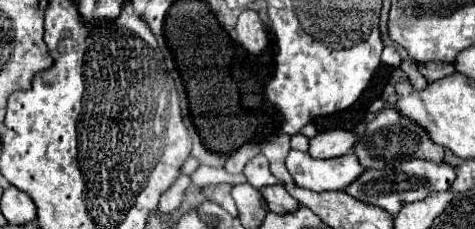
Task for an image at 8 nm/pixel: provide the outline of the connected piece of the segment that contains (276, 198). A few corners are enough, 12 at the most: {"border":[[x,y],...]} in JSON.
{"border":[[281,183],[263,187],[273,213],[293,213],[299,203]]}

